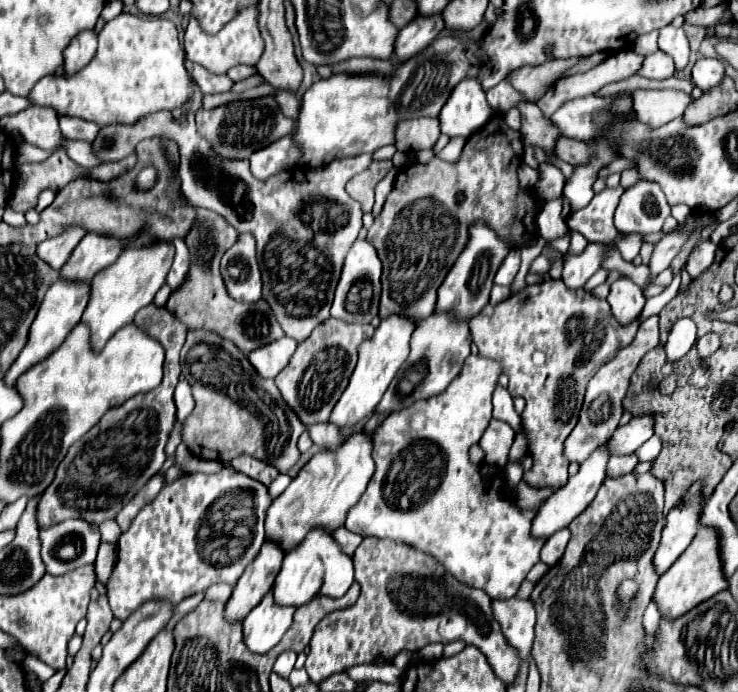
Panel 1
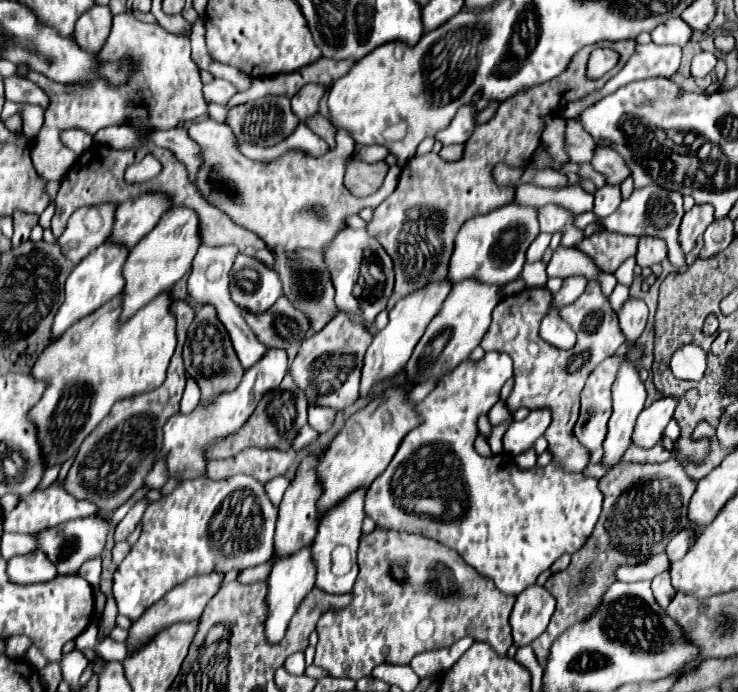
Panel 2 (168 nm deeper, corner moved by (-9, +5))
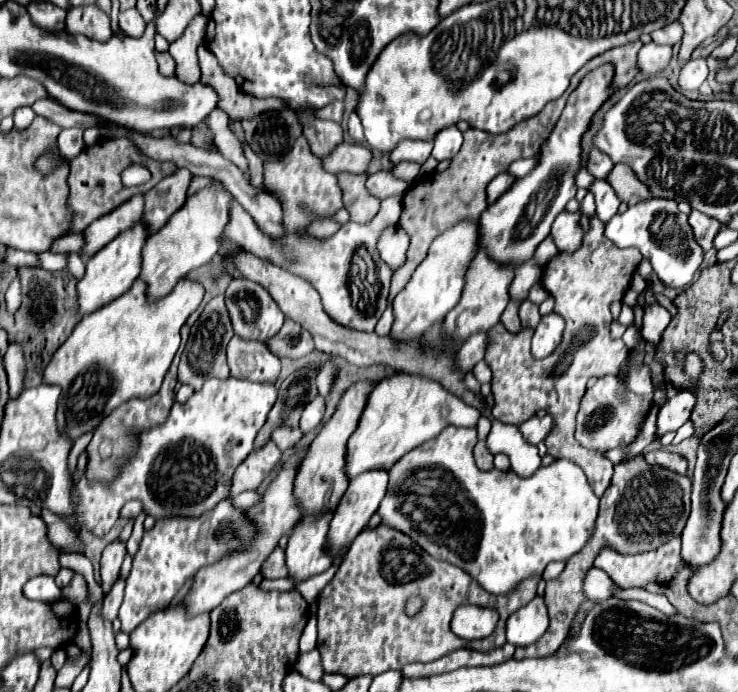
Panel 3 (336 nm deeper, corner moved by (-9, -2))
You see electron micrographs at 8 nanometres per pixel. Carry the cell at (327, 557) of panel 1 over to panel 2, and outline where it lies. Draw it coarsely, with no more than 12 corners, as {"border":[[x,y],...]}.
{"border":[[364,494],[320,520],[312,542],[316,588],[352,592]]}

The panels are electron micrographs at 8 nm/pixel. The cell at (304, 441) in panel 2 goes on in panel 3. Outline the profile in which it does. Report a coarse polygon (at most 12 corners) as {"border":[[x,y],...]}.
{"border":[[280,425],[272,441],[280,451],[292,449],[302,437],[300,429]]}

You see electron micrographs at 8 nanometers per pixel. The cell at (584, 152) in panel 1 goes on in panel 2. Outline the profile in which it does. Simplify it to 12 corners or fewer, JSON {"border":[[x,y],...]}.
{"border":[[596,146],[592,168],[622,184],[630,174],[624,158],[608,148]]}

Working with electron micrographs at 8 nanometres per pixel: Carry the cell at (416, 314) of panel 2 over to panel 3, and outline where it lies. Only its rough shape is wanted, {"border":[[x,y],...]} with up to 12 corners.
{"border":[[478,223],[434,239],[394,297],[392,337],[412,341],[458,305]]}

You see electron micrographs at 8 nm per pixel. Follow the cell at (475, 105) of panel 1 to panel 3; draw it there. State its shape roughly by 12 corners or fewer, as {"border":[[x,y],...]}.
{"border":[[452,125],[434,137],[432,157],[452,159],[462,147],[462,133]]}

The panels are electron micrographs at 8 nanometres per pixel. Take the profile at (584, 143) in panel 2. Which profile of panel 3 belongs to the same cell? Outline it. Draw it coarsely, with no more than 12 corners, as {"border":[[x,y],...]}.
{"border":[[598,149],[590,151],[588,173],[606,179],[614,163]]}

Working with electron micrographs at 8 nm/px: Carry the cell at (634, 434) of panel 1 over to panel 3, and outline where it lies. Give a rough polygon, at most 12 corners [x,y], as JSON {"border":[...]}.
{"border":[[676,393],[658,411],[658,435],[678,431],[692,415],[696,395]]}

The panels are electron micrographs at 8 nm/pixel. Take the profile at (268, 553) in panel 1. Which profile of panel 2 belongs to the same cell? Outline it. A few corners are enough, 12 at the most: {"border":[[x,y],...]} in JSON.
{"border":[[316,460],[300,462],[280,502],[274,556],[312,544],[318,528]]}

